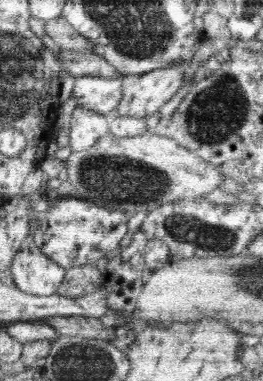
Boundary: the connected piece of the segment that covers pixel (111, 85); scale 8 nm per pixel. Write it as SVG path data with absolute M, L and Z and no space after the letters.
M83 76L75 79L71 89L77 105L111 118L122 101L121 79Z

